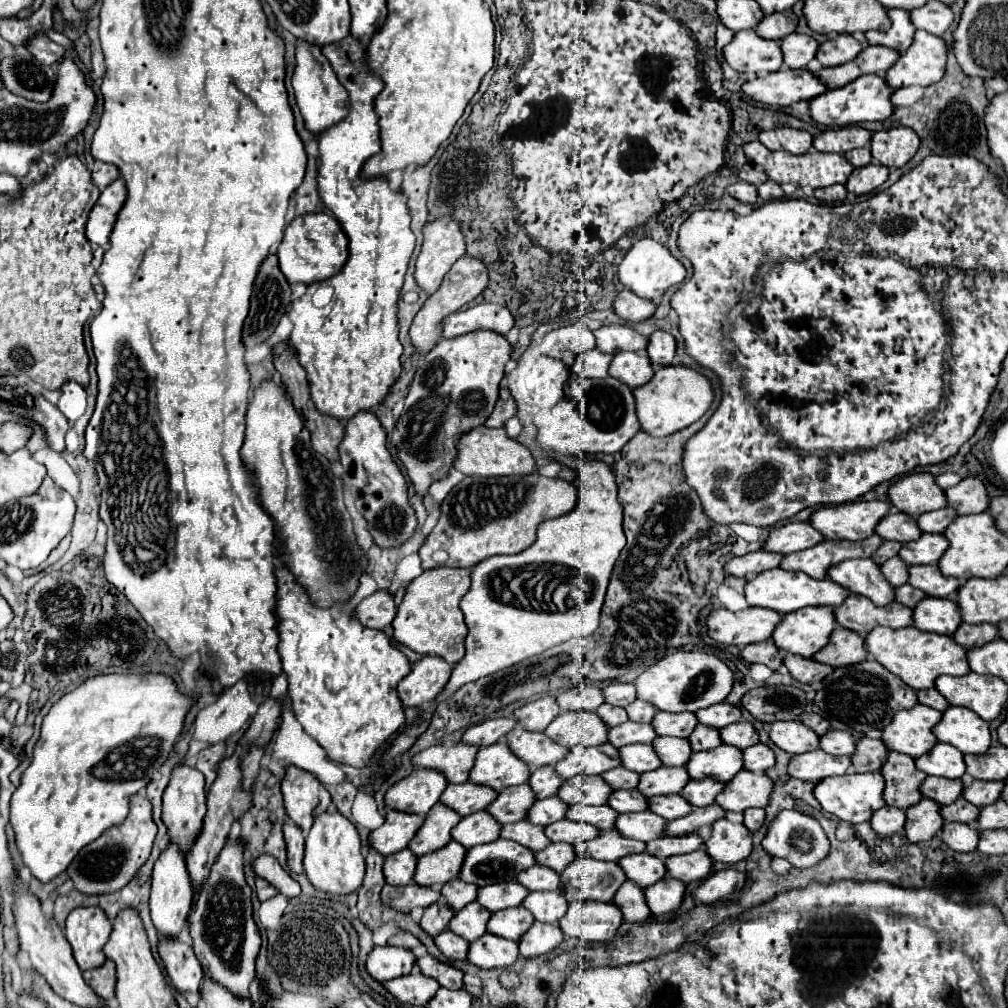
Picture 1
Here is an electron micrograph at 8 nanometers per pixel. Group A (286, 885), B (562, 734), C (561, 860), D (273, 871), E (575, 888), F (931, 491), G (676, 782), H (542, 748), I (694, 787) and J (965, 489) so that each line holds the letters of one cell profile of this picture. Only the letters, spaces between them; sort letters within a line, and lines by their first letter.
A D
B
C
E
F
G
H
I
J

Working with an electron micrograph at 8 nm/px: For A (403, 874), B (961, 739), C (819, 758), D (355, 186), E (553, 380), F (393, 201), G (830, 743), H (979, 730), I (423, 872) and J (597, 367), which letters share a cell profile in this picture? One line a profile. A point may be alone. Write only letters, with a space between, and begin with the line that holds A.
A
B H
C
D F
E
G
I
J

